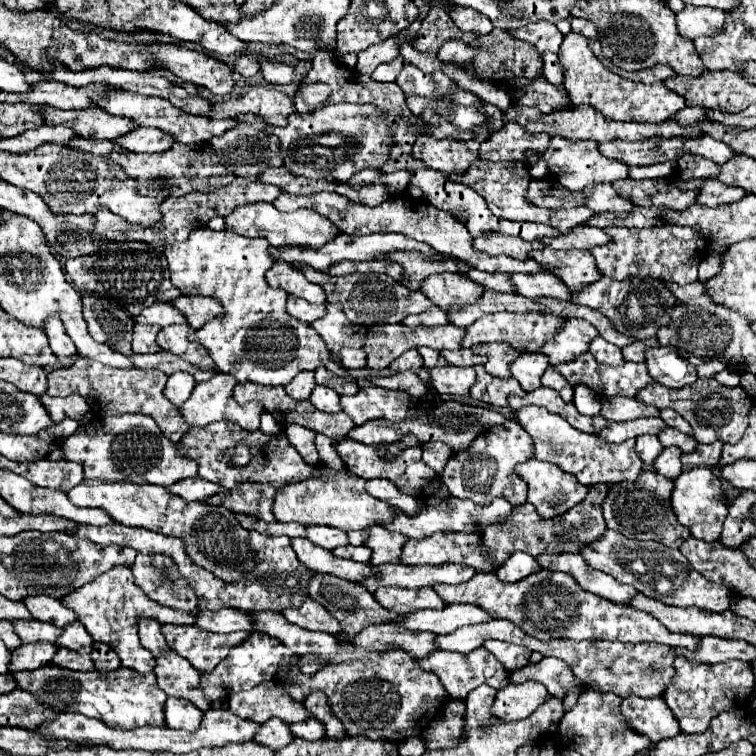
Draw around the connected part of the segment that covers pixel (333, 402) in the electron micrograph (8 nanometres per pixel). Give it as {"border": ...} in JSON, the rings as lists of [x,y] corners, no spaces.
{"border":[[[315,386],[313,394],[311,394],[311,404],[323,412],[341,412],[339,394],[325,386]]]}

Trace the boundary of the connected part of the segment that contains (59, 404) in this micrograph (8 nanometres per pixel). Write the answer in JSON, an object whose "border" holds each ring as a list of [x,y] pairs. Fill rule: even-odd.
{"border":[[[43,394],[39,400],[47,408],[49,416],[53,418],[53,422],[61,422],[65,418],[81,420],[81,418],[85,418],[91,412],[91,408],[85,402],[85,398],[77,396],[77,394],[71,394],[67,398],[53,398],[49,394]]]}

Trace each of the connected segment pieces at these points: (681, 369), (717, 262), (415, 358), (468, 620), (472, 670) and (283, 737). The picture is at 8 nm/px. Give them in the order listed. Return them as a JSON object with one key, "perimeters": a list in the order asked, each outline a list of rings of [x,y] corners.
{"perimeters":[[[[669,346],[649,348],[645,356],[647,356],[645,362],[649,366],[649,374],[653,376],[653,380],[667,388],[683,388],[697,380],[695,366],[691,366],[687,360],[677,356],[677,352]]],[[[709,254],[703,262],[701,262],[701,268],[699,268],[699,280],[709,280],[709,276],[717,274],[721,270],[721,258],[723,254]]],[[[407,350],[405,354],[401,354],[397,360],[391,362],[391,370],[393,372],[405,372],[405,370],[413,370],[413,372],[419,372],[419,368],[423,366],[423,360],[421,360],[421,354],[417,350]]],[[[449,604],[443,610],[421,610],[415,614],[407,614],[399,626],[409,630],[429,630],[435,634],[451,634],[461,626],[469,624],[485,624],[485,620],[493,620],[489,612],[481,612],[475,604]]],[[[477,648],[477,652],[471,654],[457,654],[457,652],[445,652],[445,650],[437,650],[431,656],[427,656],[425,660],[419,660],[421,668],[427,672],[433,672],[439,676],[439,680],[443,682],[445,690],[449,692],[451,698],[465,698],[473,688],[481,686],[481,684],[489,684],[495,690],[501,690],[509,684],[509,672],[503,668],[503,664],[485,648]]],[[[273,718],[273,720],[267,720],[265,724],[261,724],[259,732],[255,734],[255,742],[257,744],[263,744],[263,746],[269,746],[269,748],[275,748],[275,750],[281,750],[285,748],[295,736],[289,732],[289,724]]]]}

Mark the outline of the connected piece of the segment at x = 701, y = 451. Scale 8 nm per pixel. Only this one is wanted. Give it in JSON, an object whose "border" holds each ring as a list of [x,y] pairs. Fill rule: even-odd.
{"border":[[[713,442],[713,444],[699,444],[695,452],[691,454],[683,454],[681,462],[685,468],[695,468],[695,466],[707,466],[713,468],[717,466],[717,460],[721,458],[721,442]]]}

